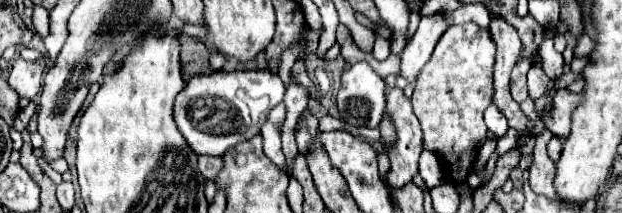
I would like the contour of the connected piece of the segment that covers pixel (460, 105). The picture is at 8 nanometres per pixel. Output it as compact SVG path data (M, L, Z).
M474 23L452 25L440 37L432 59L426 63L414 83L412 105L422 123L424 149L436 151L450 167L450 179L462 183L468 177L470 167L478 155L478 149L486 141L488 127L484 123L484 111L492 103L492 69L496 47L490 41L490 33Z

